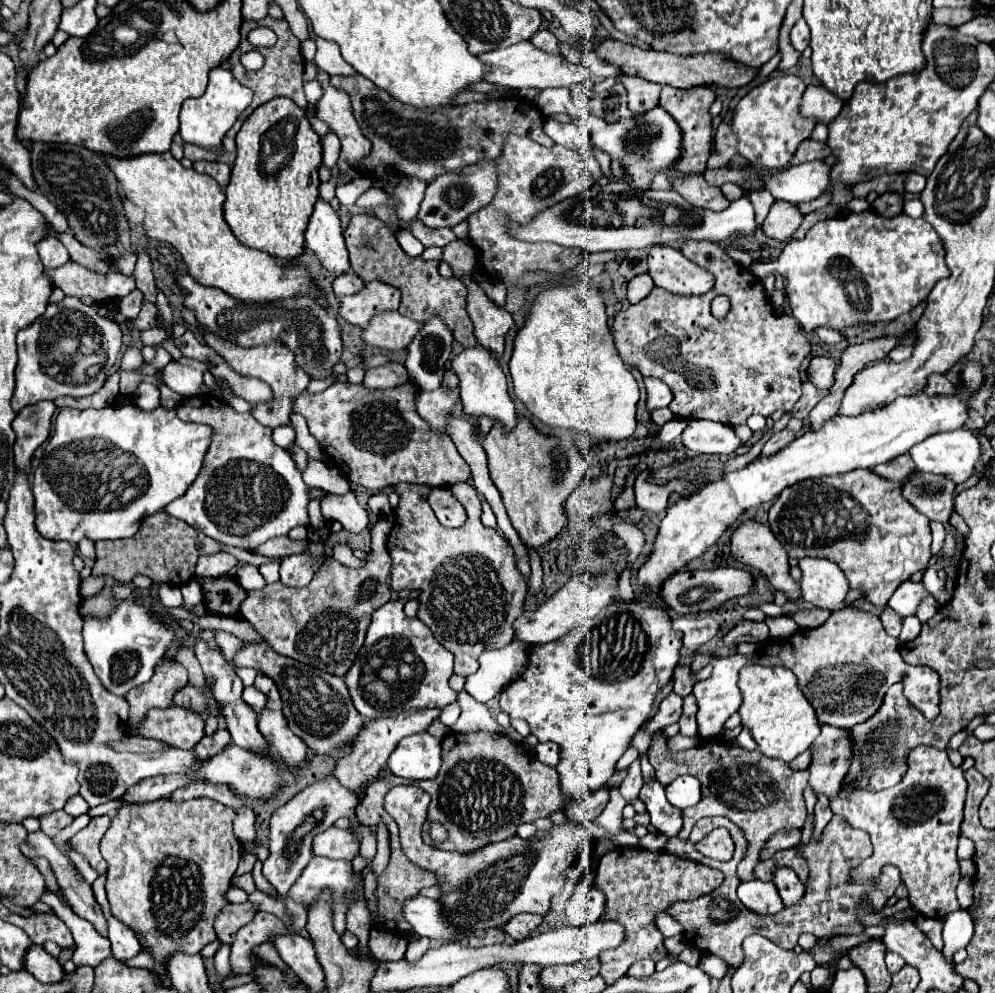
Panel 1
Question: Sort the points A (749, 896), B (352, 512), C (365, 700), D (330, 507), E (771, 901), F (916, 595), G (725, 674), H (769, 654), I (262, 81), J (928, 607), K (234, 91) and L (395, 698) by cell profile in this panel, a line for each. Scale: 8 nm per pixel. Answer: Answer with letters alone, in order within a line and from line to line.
A E
B D
C L
F
G
H
I
J
K

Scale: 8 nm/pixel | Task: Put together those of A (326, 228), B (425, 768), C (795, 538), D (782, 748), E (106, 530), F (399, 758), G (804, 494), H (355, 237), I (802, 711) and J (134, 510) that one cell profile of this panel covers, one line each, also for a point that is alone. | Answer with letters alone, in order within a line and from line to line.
A
B F
C G
D I
E J
H

